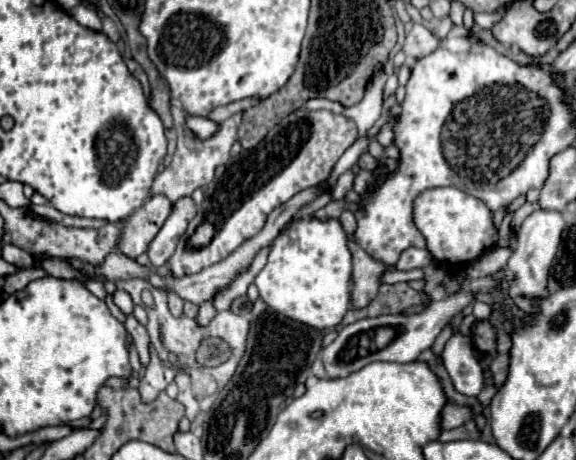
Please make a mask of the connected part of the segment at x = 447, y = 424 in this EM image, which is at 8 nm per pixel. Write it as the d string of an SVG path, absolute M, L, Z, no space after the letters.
M448 404L442 410L442 428L444 430L452 430L462 426L464 422L468 422L472 418L472 408L470 406L462 406L462 404Z

